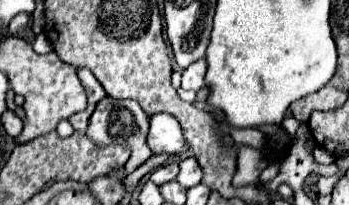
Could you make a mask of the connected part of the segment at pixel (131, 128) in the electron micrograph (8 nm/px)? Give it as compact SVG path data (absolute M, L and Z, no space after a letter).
M104 97L96 111L92 113L90 117L90 123L88 123L88 129L86 129L86 135L98 143L100 147L102 145L108 145L108 143L122 143L128 139L128 147L132 149L132 157L128 159L126 163L126 175L132 173L136 167L140 167L144 161L148 161L152 157L152 151L150 147L146 145L146 135L148 135L148 115L142 111L142 107L134 101L134 99L124 99L124 101L118 101L118 99L112 99L112 97Z

